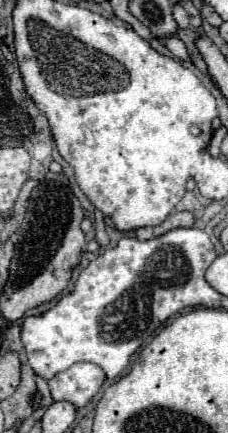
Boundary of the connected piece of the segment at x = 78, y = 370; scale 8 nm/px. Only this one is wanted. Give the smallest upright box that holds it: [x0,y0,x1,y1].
[49,362,105,408]

